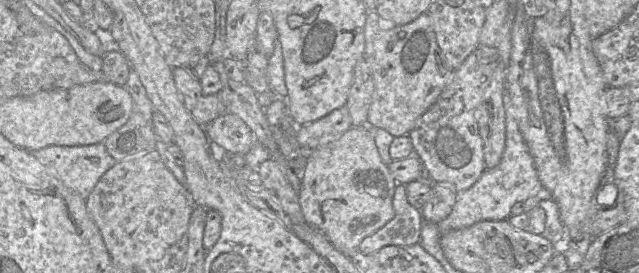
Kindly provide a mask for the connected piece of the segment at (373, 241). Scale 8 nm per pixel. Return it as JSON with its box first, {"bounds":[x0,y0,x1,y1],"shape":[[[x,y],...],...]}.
{"bounds":[358,184,423,254],"shape":[[[404,184],[396,185],[393,209],[394,217],[382,228],[365,237],[358,251],[371,254],[388,245],[409,246],[420,242],[423,218],[420,210],[409,203]]]}

